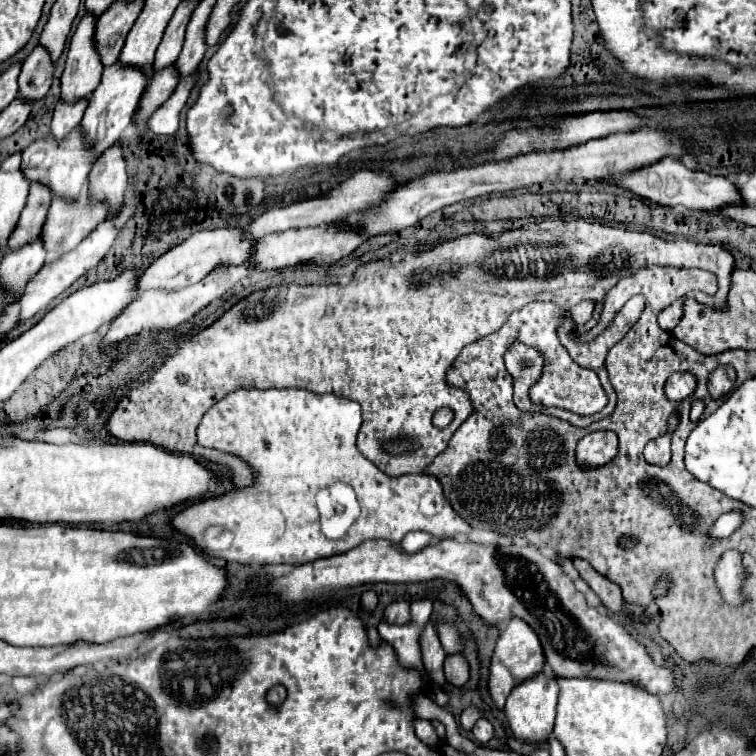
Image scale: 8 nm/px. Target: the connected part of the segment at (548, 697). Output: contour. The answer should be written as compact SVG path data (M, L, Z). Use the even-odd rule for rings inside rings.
M543 672L533 678L527 678L527 682L521 682L519 686L515 686L515 690L511 690L505 702L505 716L515 738L521 738L533 744L547 744L553 732L557 694L559 694L557 678L553 674L543 674Z

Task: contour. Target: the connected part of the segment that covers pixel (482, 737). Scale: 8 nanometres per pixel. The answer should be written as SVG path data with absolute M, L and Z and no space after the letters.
M481 718L475 726L473 726L473 736L477 738L477 742L479 744L487 744L493 736L495 736L495 730L493 730L493 724L489 722L489 720L485 720L485 718Z

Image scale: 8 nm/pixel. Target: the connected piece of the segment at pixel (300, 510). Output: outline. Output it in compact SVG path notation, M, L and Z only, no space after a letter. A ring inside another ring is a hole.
M239 388L231 394L227 394L223 400L219 400L215 406L211 406L203 420L199 422L197 426L197 442L205 448L215 448L215 450L221 450L221 452L229 452L229 454L235 454L239 456L243 462L247 462L251 466L251 470L255 472L255 482L247 488L237 488L237 490L231 490L231 492L225 492L225 494L219 494L219 496L213 496L213 498L207 498L207 500L199 500L183 510L179 510L173 518L171 518L171 526L173 530L181 532L183 536L191 538L193 540L193 546L197 550L201 550L205 556L211 556L211 558L221 558L221 560L227 560L227 562L239 562L239 564L291 564L291 566L299 566L299 564L307 564L307 562L315 562L319 558L327 558L327 556L335 556L335 554L343 554L355 546L359 546L361 542L365 540L377 540L377 538L383 538L383 540L389 540L393 544L399 544L403 540L403 536L411 530L425 530L425 532L431 532L435 538L451 538L451 536L459 536L459 534L469 534L471 528L467 526L467 522L463 522L463 518L459 518L459 514L455 514L455 510L451 508L449 500L445 498L443 494L443 488L439 484L437 478L433 476L427 476L427 474L403 474L403 476L397 476L397 478L391 478L387 474L383 474L377 466L373 466L355 446L355 440L357 440L357 432L361 428L361 408L357 402L351 402L347 398L339 398L335 394L313 394L309 390L301 390L301 388L269 388L269 390L259 390L259 388ZM325 486L337 486L337 488L345 488L345 486L351 486L357 494L357 500L361 504L361 514L359 518L355 520L355 524L351 526L351 530L339 538L339 540L331 540L327 538L323 532L321 532L321 526L319 526L319 510L315 506L315 496L321 488Z

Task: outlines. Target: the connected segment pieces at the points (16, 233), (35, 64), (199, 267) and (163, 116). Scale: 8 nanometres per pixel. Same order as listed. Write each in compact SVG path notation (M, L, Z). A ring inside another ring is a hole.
M31 182L27 206L23 208L21 218L9 236L11 248L23 246L23 242L31 242L31 238L35 238L35 234L41 232L43 222L47 218L47 210L51 206L51 198L53 198L53 194L51 194L49 186L45 186L41 182Z
M37 44L23 62L23 70L19 76L19 96L33 100L43 98L51 88L53 72L55 72L55 64L51 62L47 48Z
M215 228L195 232L185 242L173 246L161 258L157 258L143 272L143 282L139 282L139 286L143 286L143 290L149 290L149 288L175 288L195 284L201 278L205 278L207 272L211 272L211 266L219 266L223 262L235 262L237 266L249 260L253 256L255 244L257 240L251 238L245 228Z
M195 72L193 76L187 76L179 82L175 94L151 116L149 128L159 134L159 136L173 136L179 130L179 116L181 110L187 104L189 92L193 90L193 86L199 82L199 72Z

